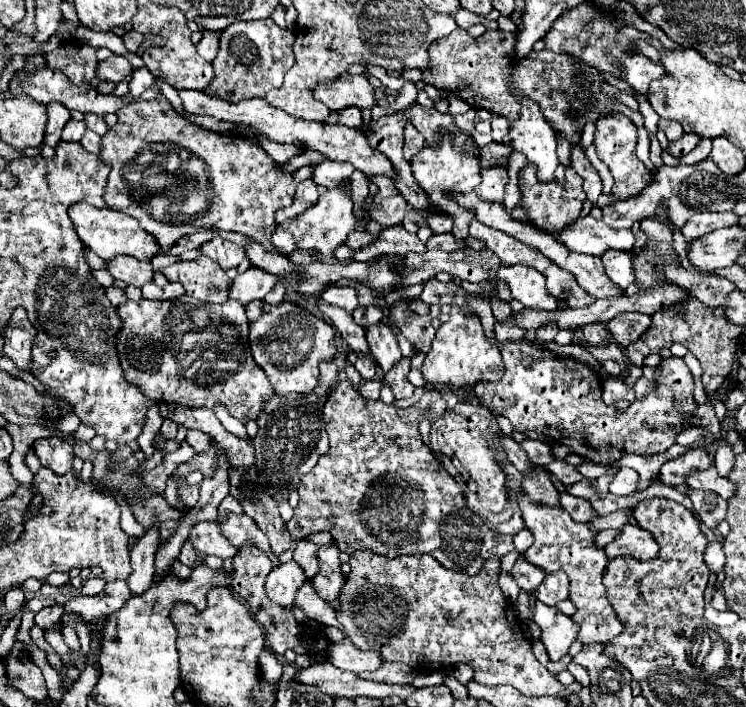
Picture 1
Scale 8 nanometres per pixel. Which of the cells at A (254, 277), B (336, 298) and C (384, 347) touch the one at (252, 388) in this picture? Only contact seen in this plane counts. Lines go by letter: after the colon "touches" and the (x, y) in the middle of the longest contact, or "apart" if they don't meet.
A: touches (237, 301)
B: apart
C: apart

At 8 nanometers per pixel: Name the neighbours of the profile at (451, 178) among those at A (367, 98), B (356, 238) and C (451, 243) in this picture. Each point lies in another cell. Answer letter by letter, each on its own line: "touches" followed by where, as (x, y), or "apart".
A: apart
B: apart
C: touches (456, 237)

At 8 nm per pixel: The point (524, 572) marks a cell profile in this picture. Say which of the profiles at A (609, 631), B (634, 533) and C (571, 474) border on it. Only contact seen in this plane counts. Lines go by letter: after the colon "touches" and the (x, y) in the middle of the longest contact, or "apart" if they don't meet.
A: touches (533, 564)
B: apart
C: apart

